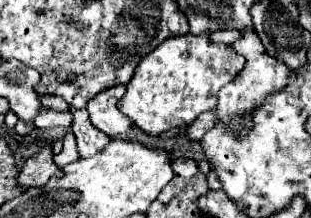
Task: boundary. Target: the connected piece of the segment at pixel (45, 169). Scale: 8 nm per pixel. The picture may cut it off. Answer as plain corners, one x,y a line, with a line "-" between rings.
45,147
41,153
29,157
19,173
19,185
31,187
31,185
45,185
49,177
61,175
59,167
53,163
53,153
49,147

